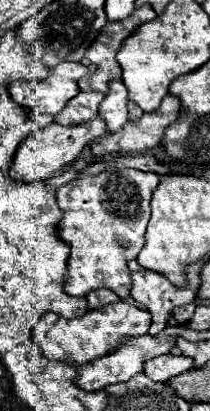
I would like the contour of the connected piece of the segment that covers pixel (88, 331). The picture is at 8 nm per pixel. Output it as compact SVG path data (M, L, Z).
M118 301L106 307L88 311L86 315L74 317L74 319L64 319L56 313L48 313L40 317L34 333L36 333L36 341L40 343L48 359L72 361L76 365L84 365L112 353L114 349L120 347L120 341L126 337L146 335L148 327L150 327L150 315L146 309L140 309L126 301Z

